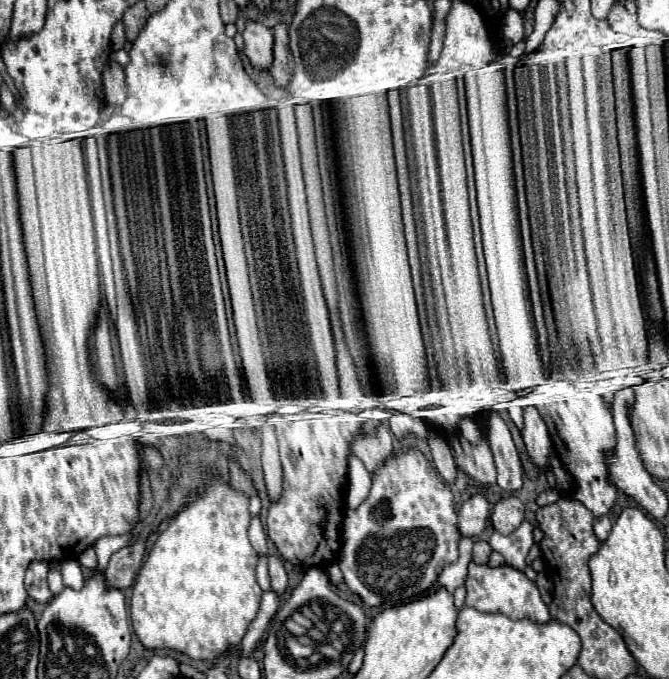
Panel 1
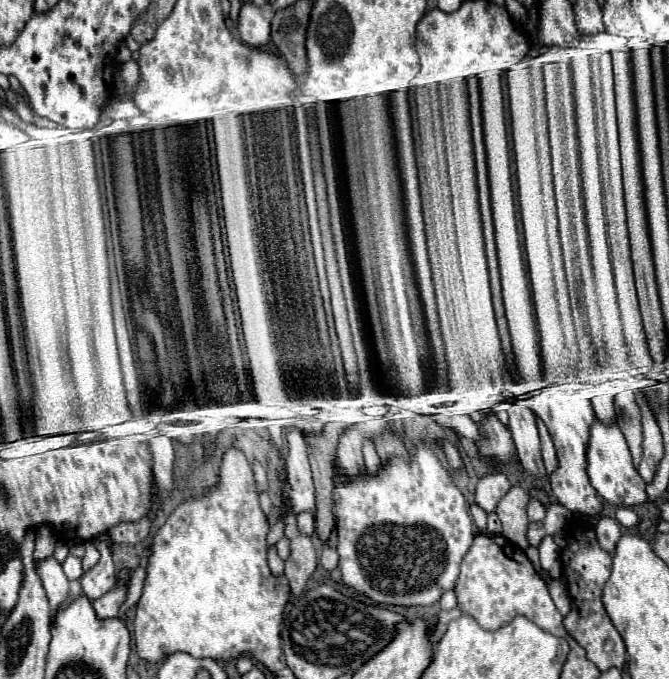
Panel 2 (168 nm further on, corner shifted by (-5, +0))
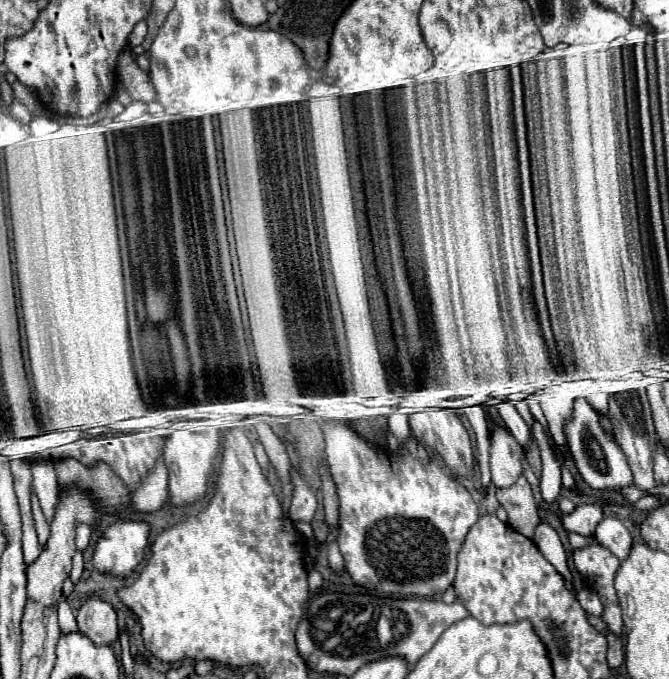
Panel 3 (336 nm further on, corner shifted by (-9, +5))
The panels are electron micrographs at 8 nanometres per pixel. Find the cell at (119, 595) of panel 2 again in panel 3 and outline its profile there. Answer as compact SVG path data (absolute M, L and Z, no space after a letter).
M88 599L78 611L78 631L94 645L110 645L118 639L118 615L100 599Z

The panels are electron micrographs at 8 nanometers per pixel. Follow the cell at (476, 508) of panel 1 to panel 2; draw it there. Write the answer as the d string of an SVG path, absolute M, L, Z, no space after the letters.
M494 472L488 474L484 478L480 478L478 486L476 486L476 504L486 512L492 514L496 510L496 504L500 502L500 498L510 490L510 482L502 472Z

